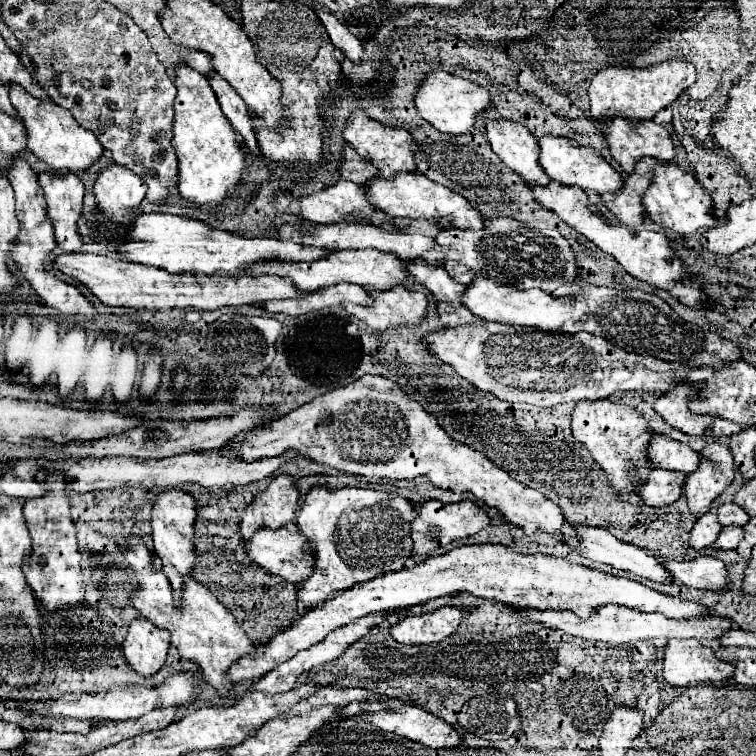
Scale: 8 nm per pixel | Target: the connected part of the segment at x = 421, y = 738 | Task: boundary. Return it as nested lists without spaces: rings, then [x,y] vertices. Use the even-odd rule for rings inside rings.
[[[392,699],[398,709],[388,709],[386,713],[376,713],[374,717],[354,717],[356,721],[368,721],[374,723],[382,731],[396,733],[400,737],[406,737],[410,741],[422,743],[430,749],[458,749],[464,745],[462,735],[448,725],[446,721],[434,717],[428,711],[422,711],[416,705]]]

